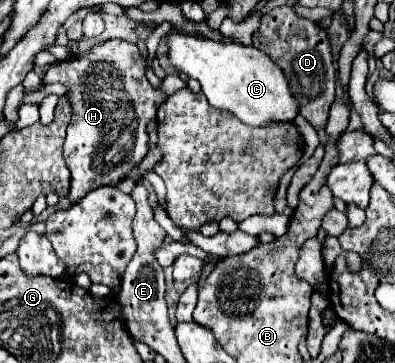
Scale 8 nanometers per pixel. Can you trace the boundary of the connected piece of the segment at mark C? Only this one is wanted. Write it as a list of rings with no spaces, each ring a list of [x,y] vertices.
[[[171,33],[171,35],[163,37],[163,41],[165,39],[167,39],[169,65],[179,75],[187,75],[189,79],[199,81],[211,107],[225,109],[225,111],[233,113],[235,117],[239,117],[243,123],[253,125],[253,127],[263,125],[263,123],[285,123],[285,121],[293,121],[297,117],[299,103],[295,103],[295,99],[289,91],[283,71],[279,71],[279,67],[263,51],[259,51],[251,45],[219,43],[219,41],[211,41],[211,39],[205,39],[199,35],[187,35],[187,33]]]

